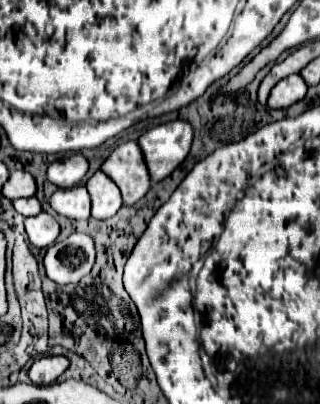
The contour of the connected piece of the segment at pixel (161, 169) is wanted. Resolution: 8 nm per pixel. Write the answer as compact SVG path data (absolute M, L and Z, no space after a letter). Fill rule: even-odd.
M183 120L155 126L137 140L153 182L167 178L187 158L191 140L193 128Z

